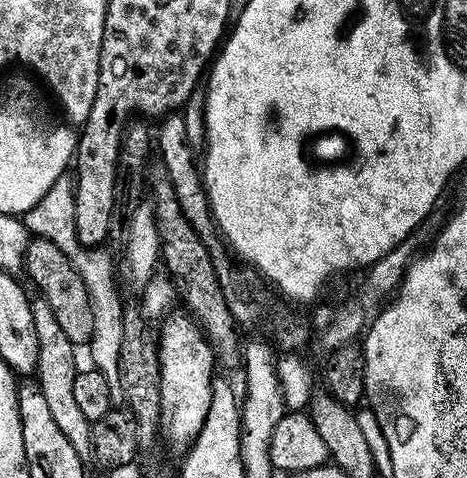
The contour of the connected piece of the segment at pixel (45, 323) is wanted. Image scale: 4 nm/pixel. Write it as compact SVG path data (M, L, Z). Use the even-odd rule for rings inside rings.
M33 302L30 306L33 312L33 328L37 336L38 364L36 366L35 380L38 388L45 397L45 404L52 413L53 420L57 423L57 428L61 429L65 437L73 446L80 459L84 462L92 459L92 438L91 423L82 415L81 408L77 405L77 400L73 395L73 380L79 371L78 364L75 364L75 344L71 342L61 326L57 323L57 318L53 310L44 302Z

